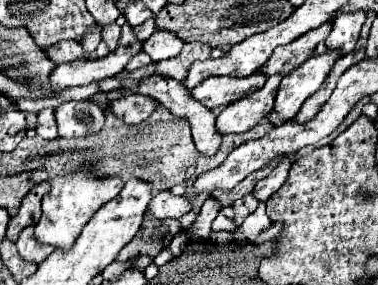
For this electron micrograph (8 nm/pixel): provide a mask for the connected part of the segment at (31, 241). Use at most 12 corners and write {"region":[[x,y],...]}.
{"region":[[34,227],[20,233],[16,247],[24,261],[40,265],[54,251],[34,239]]}

